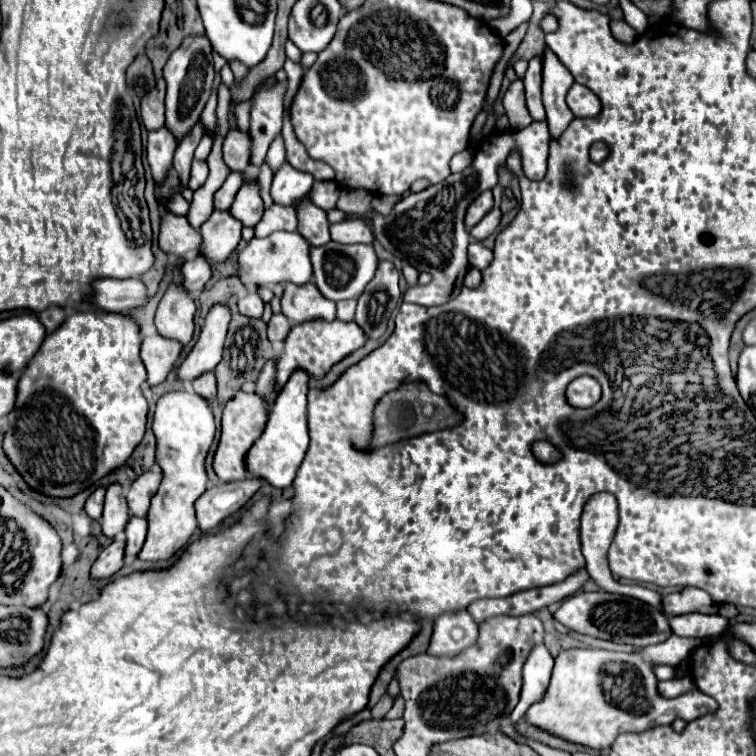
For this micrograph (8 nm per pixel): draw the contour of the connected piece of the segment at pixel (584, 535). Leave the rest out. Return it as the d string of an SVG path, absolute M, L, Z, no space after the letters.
M602 492L602 494L594 494L582 512L582 526L580 526L580 540L582 540L582 554L586 558L586 572L590 576L590 580L594 580L598 584L600 590L606 592L616 592L616 594L624 594L624 596L632 596L638 600L644 600L646 604L652 606L660 606L660 596L654 590L648 590L644 586L638 584L620 584L618 580L614 580L610 568L608 568L608 560L606 560L606 552L608 546L616 534L616 526L618 526L618 506L616 506L616 498L612 498L612 494Z

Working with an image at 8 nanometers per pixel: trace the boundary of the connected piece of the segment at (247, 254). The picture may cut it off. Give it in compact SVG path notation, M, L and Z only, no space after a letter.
M274 232L266 238L252 238L246 248L238 254L238 272L240 272L240 282L248 290L256 288L270 288L274 284L284 284L292 282L296 286L306 284L312 280L312 264L308 256L310 244L300 238L298 232Z

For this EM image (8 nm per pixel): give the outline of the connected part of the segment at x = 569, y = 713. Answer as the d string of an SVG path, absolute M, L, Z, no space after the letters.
M560 650L554 660L552 678L542 702L532 704L524 716L528 724L566 742L592 750L610 748L622 732L644 732L676 718L696 720L716 710L716 700L700 690L690 690L666 700L656 692L654 664L662 660L684 660L692 650L640 650L636 654L608 650Z

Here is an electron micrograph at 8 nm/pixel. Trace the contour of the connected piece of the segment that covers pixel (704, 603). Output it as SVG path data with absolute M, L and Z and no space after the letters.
M684 588L682 592L664 596L660 610L666 616L682 616L682 614L692 614L692 612L716 614L718 604L700 588Z

